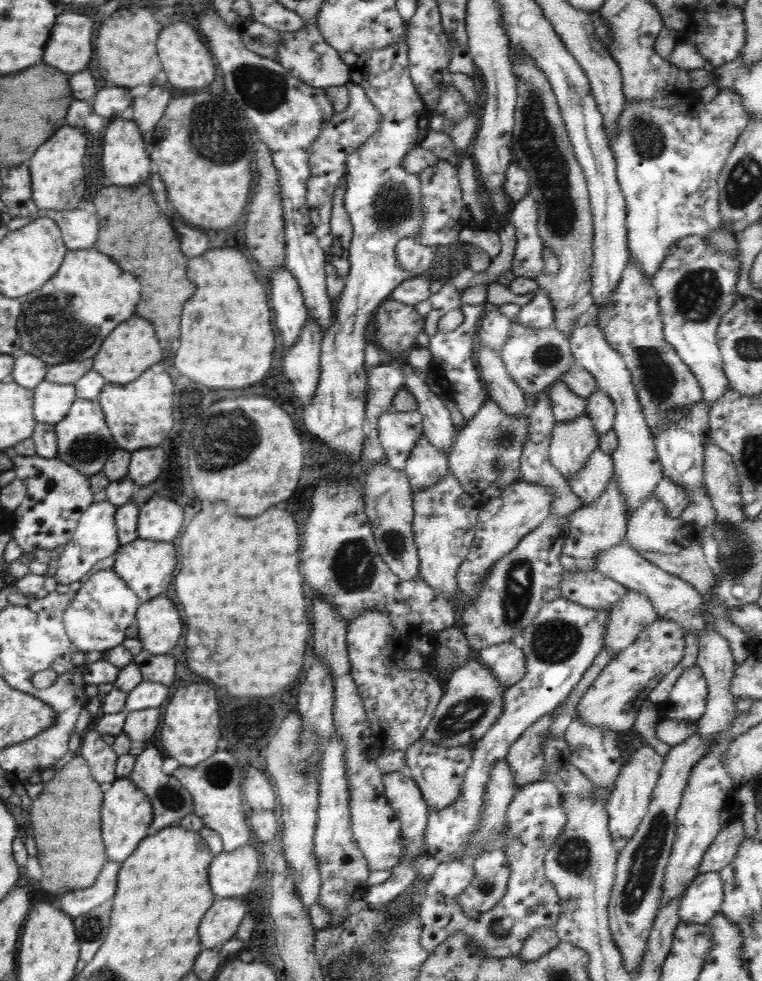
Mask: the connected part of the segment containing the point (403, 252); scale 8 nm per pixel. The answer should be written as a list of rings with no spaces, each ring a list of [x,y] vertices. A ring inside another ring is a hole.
[[[403,238],[395,248],[399,265],[406,269],[409,276],[421,275],[428,270],[436,258],[436,249],[416,242],[413,238]]]

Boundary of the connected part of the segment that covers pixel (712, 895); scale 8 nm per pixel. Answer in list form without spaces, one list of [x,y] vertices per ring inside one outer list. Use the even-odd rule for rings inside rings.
[[[719,872],[700,873],[680,898],[680,920],[686,924],[706,924],[721,911],[722,902]]]

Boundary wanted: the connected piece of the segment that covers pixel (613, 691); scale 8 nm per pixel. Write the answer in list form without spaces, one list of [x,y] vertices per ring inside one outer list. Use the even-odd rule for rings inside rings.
[[[656,619],[600,671],[577,704],[577,716],[590,726],[602,725],[626,732],[633,727],[641,702],[648,699],[650,691],[681,661],[682,654],[683,629],[674,620]]]

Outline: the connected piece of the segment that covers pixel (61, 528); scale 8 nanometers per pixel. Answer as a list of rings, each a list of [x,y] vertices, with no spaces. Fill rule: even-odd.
[[[12,452],[10,456],[17,478],[26,486],[26,497],[12,513],[10,537],[16,540],[24,553],[36,552],[41,548],[52,551],[58,546],[64,547],[73,537],[82,513],[94,502],[89,478],[57,456],[20,456]]]

